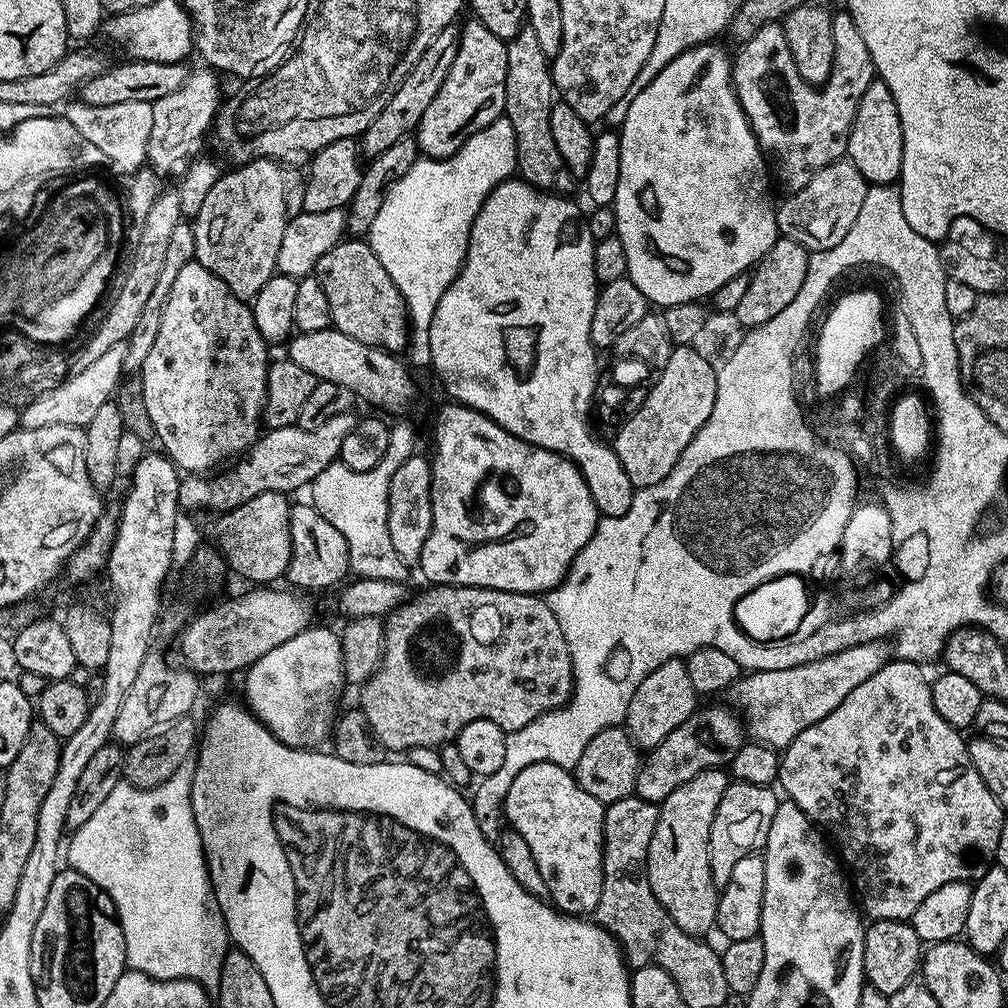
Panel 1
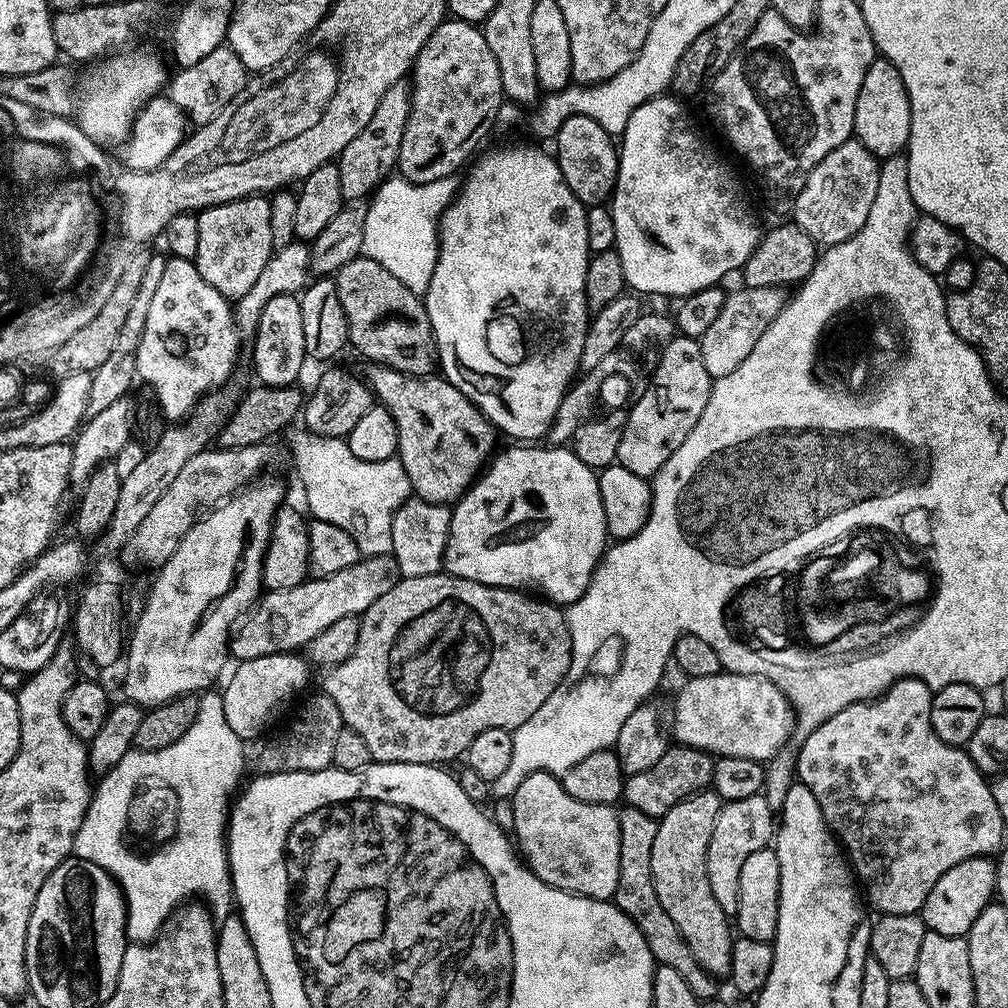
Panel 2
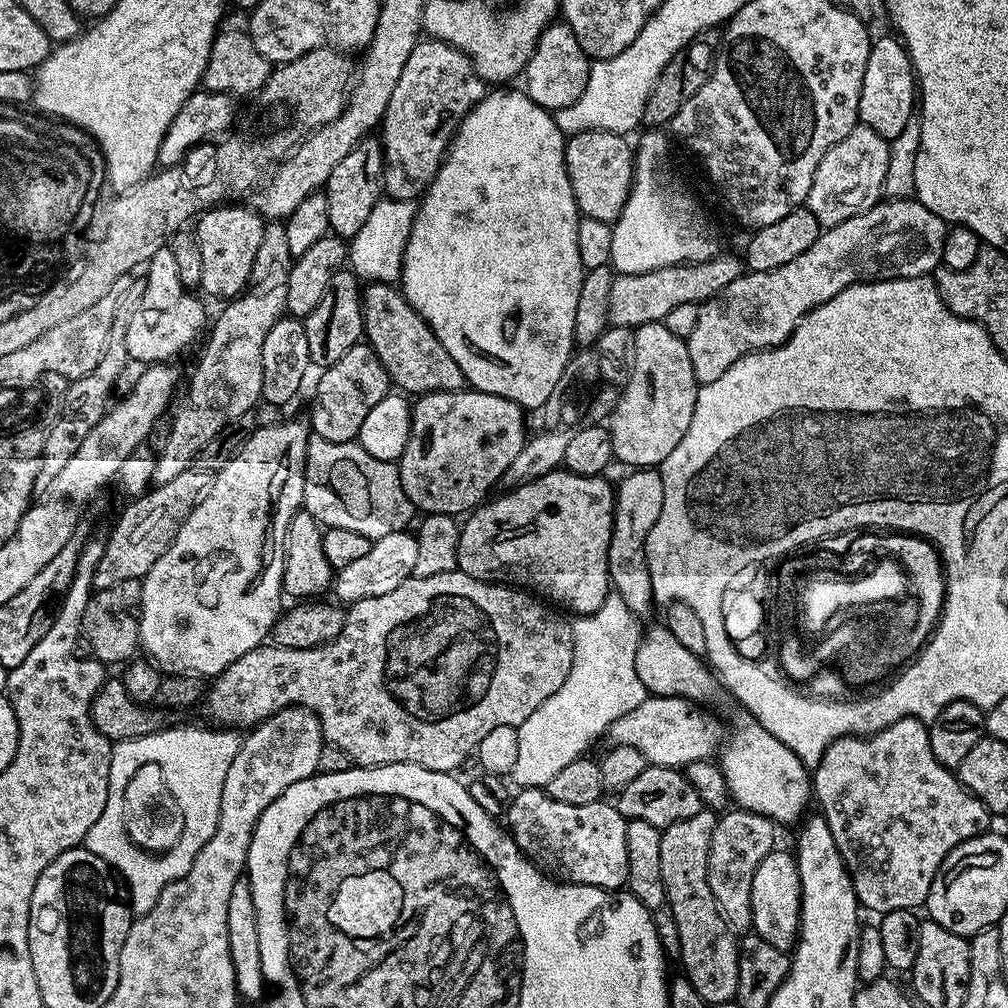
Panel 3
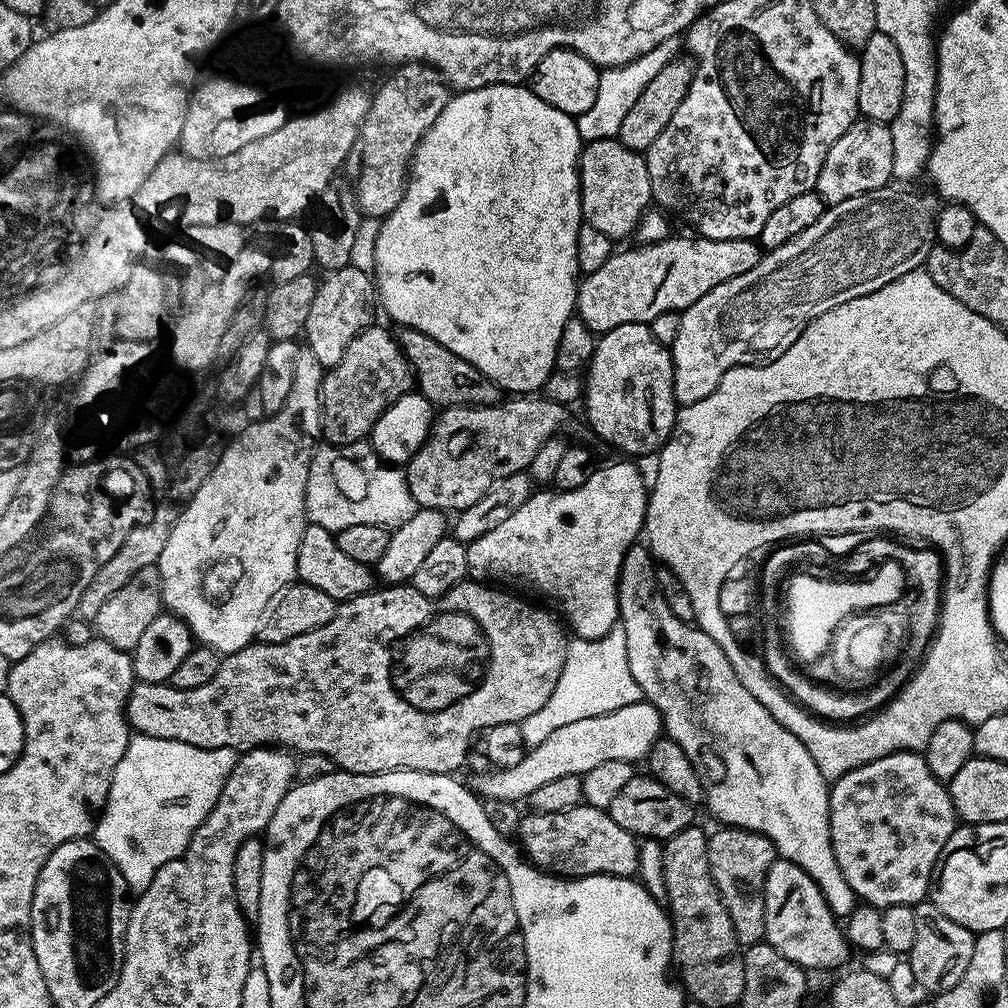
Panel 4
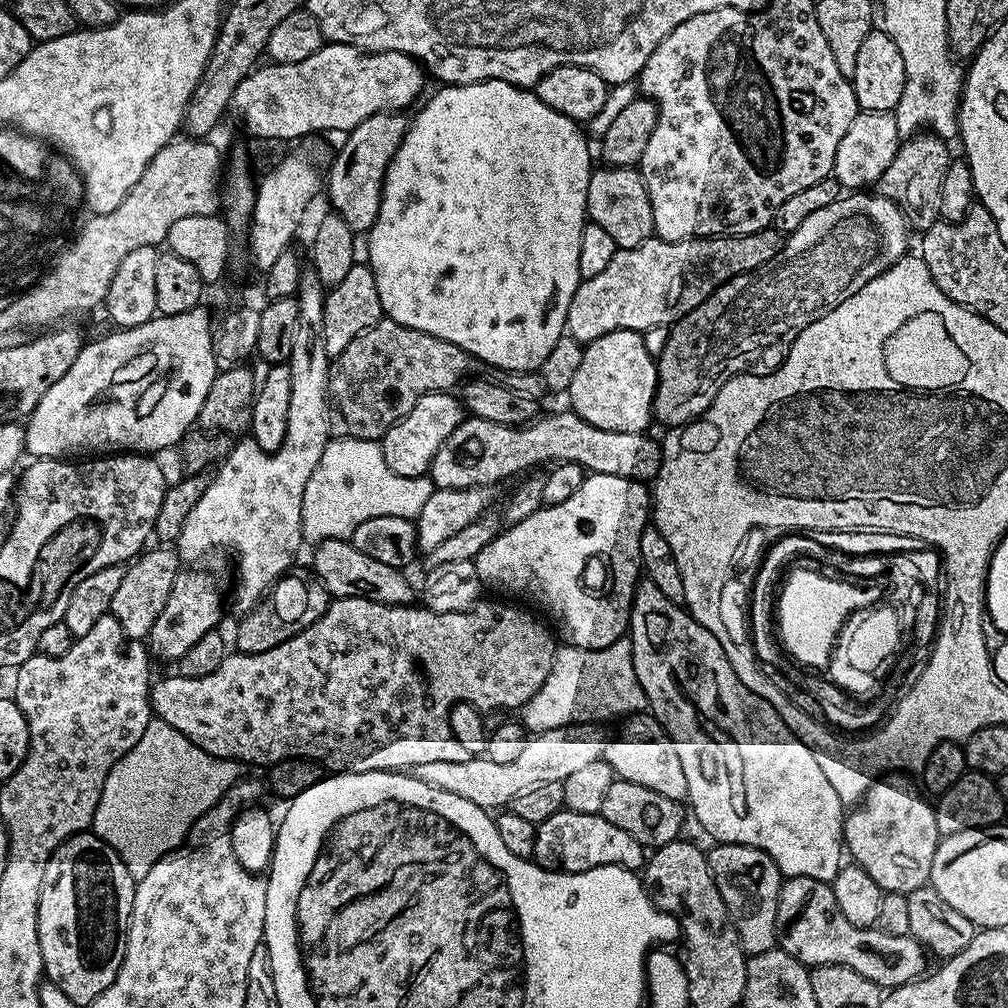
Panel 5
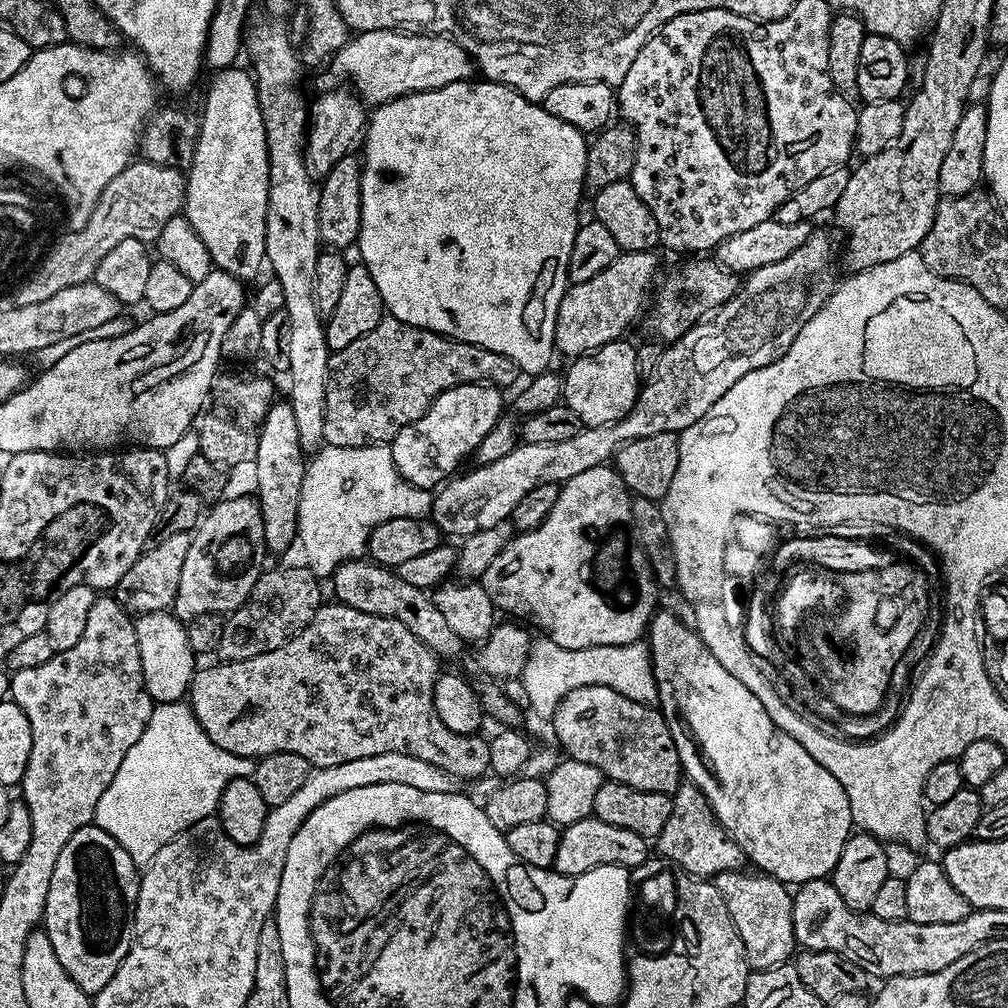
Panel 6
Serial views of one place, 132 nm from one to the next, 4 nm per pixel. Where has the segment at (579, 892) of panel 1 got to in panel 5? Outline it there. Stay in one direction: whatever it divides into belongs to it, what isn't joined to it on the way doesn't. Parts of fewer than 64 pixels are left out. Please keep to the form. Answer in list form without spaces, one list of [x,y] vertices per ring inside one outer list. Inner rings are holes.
[[[561,810],[558,814],[550,814],[546,822],[536,825],[531,859],[539,868],[546,868],[549,872],[585,872],[611,864],[619,868],[640,870],[646,863],[646,849],[637,840],[630,838],[626,830],[606,822],[606,818],[598,814]]]

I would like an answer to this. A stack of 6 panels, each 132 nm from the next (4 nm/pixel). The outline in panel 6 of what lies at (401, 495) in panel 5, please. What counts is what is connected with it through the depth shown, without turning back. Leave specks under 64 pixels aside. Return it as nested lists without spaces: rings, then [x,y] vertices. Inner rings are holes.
[[[371,444],[365,448],[333,448],[331,446],[324,446],[315,453],[316,456],[307,461],[304,469],[304,477],[302,478],[302,498],[298,504],[298,526],[296,527],[298,533],[299,547],[304,547],[304,556],[306,559],[306,567],[317,578],[331,577],[339,564],[344,564],[347,560],[359,560],[368,551],[368,539],[373,530],[378,526],[382,526],[384,522],[390,522],[390,518],[418,518],[425,519],[432,511],[433,493],[426,488],[416,488],[410,482],[406,482],[406,478],[402,478],[402,474],[394,466],[394,458],[392,457],[391,447],[387,444]]]

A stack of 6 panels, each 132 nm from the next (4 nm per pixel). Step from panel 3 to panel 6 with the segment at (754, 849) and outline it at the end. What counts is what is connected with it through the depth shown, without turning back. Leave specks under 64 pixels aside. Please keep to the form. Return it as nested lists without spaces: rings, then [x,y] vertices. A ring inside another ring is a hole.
[[[756,870],[723,872],[714,877],[714,882],[718,886],[718,894],[722,894],[722,902],[726,902],[726,910],[730,910],[734,930],[738,930],[738,938],[742,938],[742,947],[746,949],[749,969],[769,968],[789,963],[798,948],[794,934],[794,914],[792,913],[793,893],[790,891],[789,885]]]

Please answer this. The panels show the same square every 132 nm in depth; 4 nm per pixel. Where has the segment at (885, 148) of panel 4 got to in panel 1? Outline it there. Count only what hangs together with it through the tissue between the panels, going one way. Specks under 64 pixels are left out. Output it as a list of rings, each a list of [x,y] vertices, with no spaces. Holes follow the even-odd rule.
[[[841,158],[835,160],[833,164],[827,164],[825,168],[818,170],[818,174],[814,174],[814,178],[810,178],[810,182],[806,182],[806,186],[802,186],[802,190],[791,193],[787,197],[789,200],[779,201],[776,209],[779,235],[785,240],[798,242],[803,248],[807,248],[809,253],[830,250],[830,246],[838,246],[838,242],[846,238],[850,226],[854,226],[858,219],[858,214],[862,211],[862,202],[866,202],[869,187],[868,180],[862,178],[862,174],[858,174],[858,166],[854,166],[851,160]]]

